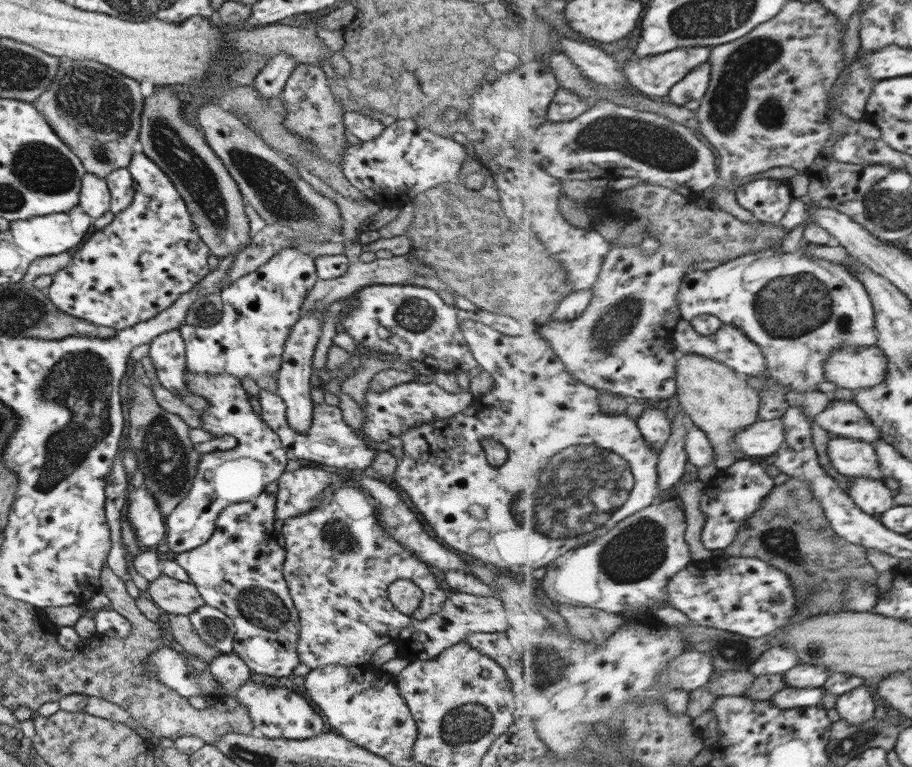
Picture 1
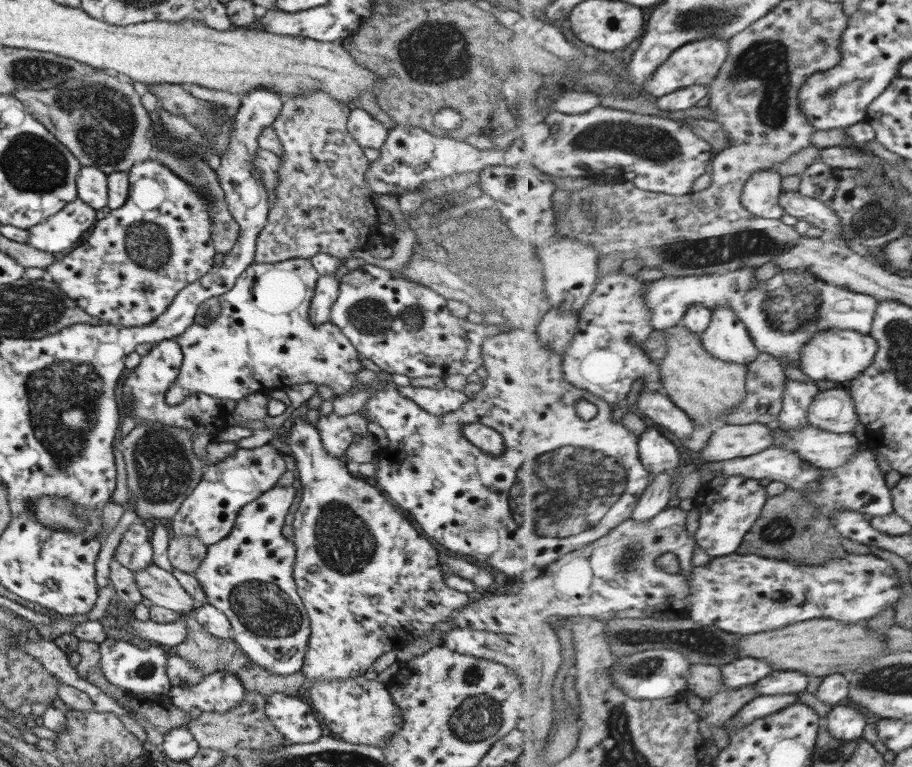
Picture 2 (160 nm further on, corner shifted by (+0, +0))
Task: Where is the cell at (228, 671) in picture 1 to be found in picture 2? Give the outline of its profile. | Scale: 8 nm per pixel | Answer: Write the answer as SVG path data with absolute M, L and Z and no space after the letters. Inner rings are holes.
M225 670L208 674L199 684L190 687L172 686L167 694L173 706L191 710L193 706L202 712L223 714L237 706L244 697L240 680Z

